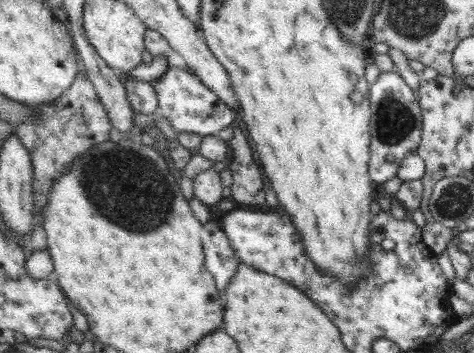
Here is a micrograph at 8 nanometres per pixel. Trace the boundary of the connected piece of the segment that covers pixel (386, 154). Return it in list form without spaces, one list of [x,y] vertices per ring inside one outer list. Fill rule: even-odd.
[[[395,70],[379,73],[377,81],[369,87],[370,103],[370,144],[371,154],[368,162],[369,178],[372,184],[381,189],[381,184],[397,176],[399,163],[407,153],[417,152],[421,142],[422,111],[418,95],[403,77]]]

